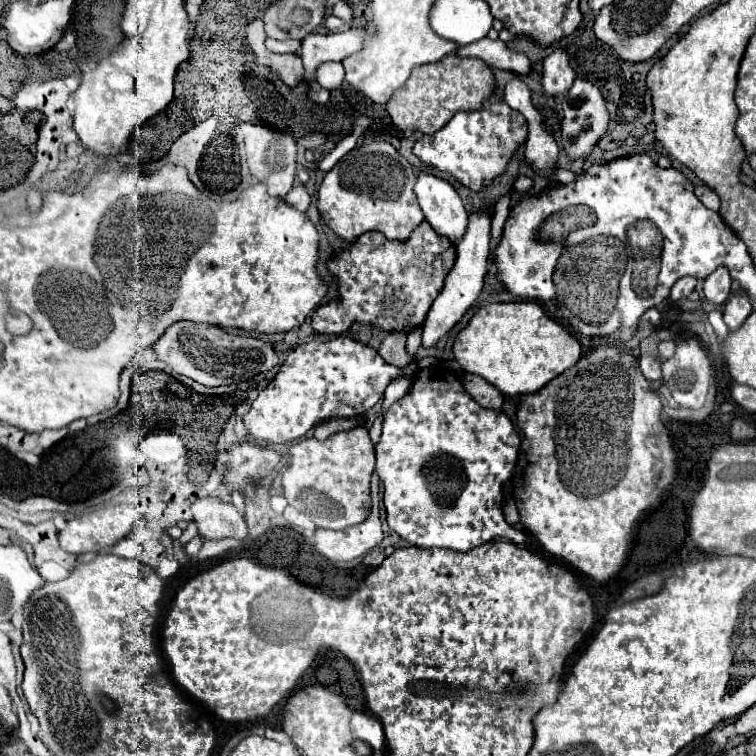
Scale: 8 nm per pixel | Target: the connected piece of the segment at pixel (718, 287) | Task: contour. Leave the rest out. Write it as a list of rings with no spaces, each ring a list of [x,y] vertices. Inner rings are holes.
[[[718,268],[704,280],[704,296],[712,304],[724,304],[730,298],[730,274],[726,268]]]

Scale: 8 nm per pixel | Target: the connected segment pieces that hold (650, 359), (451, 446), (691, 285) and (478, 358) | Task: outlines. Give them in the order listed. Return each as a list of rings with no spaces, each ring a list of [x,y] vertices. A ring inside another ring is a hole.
[[[648,354],[640,356],[640,370],[642,370],[644,378],[648,378],[648,380],[652,380],[652,382],[662,380],[660,364],[662,364],[662,360],[656,358],[656,356],[648,356]]]
[[[436,364],[436,366],[430,366],[430,368],[422,368],[416,374],[408,394],[388,408],[384,424],[382,424],[382,436],[380,436],[380,442],[376,444],[376,474],[384,484],[384,506],[386,506],[386,512],[388,512],[388,526],[394,532],[398,532],[404,540],[408,540],[412,546],[420,546],[420,548],[434,548],[436,546],[436,548],[450,548],[450,550],[458,550],[458,552],[468,552],[468,550],[472,550],[472,548],[476,548],[480,544],[486,544],[486,542],[494,540],[496,536],[498,538],[508,538],[514,544],[524,544],[526,542],[524,532],[510,526],[504,520],[504,512],[502,512],[502,504],[504,504],[502,486],[504,486],[506,480],[512,478],[512,472],[514,472],[516,460],[518,460],[518,450],[520,450],[520,436],[518,436],[512,420],[504,412],[486,410],[480,404],[476,404],[472,400],[472,396],[464,390],[460,378],[452,370],[448,370],[446,366]],[[438,482],[444,482],[446,488],[452,484],[452,488],[456,488],[456,490],[452,490],[452,492],[450,490],[438,490]]]
[[[684,276],[684,278],[680,278],[680,280],[672,286],[672,290],[670,290],[670,300],[676,302],[676,300],[680,300],[680,298],[684,298],[684,296],[690,296],[690,292],[692,292],[694,288],[696,288],[696,278]]]
[[[536,302],[488,304],[480,308],[456,336],[452,352],[464,372],[482,376],[506,396],[540,392],[550,380],[570,370],[582,356],[578,338],[554,322]]]

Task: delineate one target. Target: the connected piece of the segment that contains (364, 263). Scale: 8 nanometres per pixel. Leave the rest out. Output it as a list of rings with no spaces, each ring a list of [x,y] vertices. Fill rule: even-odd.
[[[424,220],[410,236],[410,240],[386,240],[382,232],[366,232],[352,240],[346,248],[342,248],[336,256],[332,256],[326,266],[334,276],[338,286],[338,298],[321,304],[312,314],[312,328],[320,334],[342,334],[354,322],[370,324],[384,332],[412,332],[424,324],[424,318],[436,300],[442,284],[456,262],[456,246],[446,238],[434,232],[430,224]]]

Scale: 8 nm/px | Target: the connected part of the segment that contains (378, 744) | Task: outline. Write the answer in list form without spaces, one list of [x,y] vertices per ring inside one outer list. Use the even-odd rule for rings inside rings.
[[[354,712],[350,726],[352,726],[354,738],[366,742],[372,748],[372,752],[384,752],[386,736],[384,736],[384,728],[378,718],[366,712]]]

